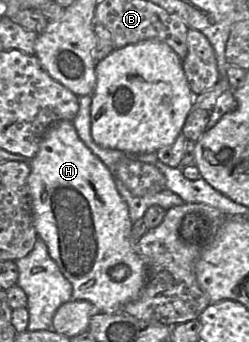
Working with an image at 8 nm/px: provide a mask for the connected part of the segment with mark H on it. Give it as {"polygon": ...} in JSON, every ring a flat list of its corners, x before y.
{"polygon":[[72,121,53,125,44,135,37,154,29,160,29,196,37,235,48,249,61,273,73,287,72,299,86,300,105,314,123,312,123,307,137,300,146,283,142,258,132,240,133,222,126,202,117,191,114,175,80,139]]}

